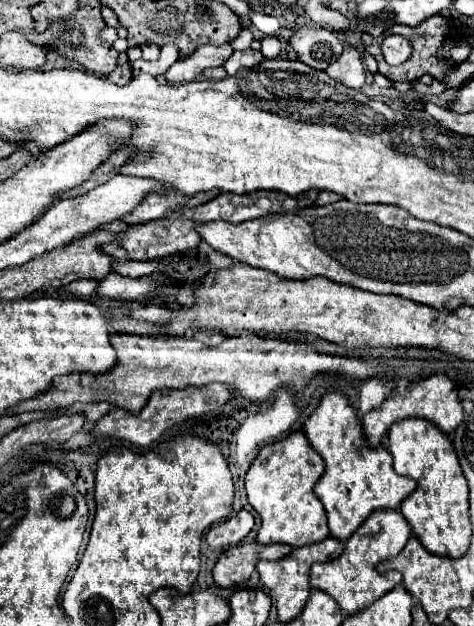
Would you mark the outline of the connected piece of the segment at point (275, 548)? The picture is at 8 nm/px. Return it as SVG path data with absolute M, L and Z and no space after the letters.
M240 544L222 552L214 566L214 582L220 588L234 588L250 578L260 560L280 560L290 554L288 544Z

